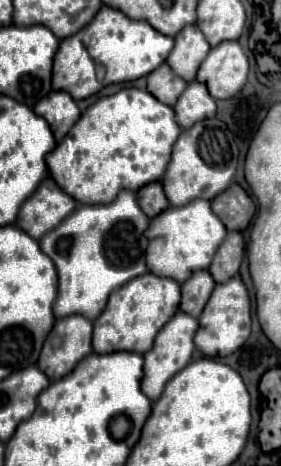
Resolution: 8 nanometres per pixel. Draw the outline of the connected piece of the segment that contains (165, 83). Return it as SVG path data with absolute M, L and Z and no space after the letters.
M168 64L158 66L148 76L148 92L158 100L162 100L164 104L174 106L184 88L186 88L186 82L180 76L176 76Z

